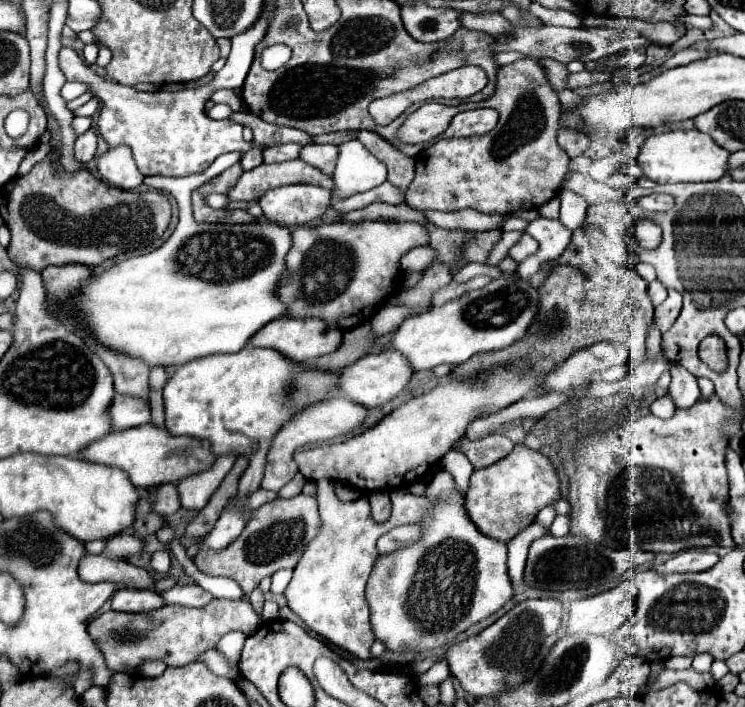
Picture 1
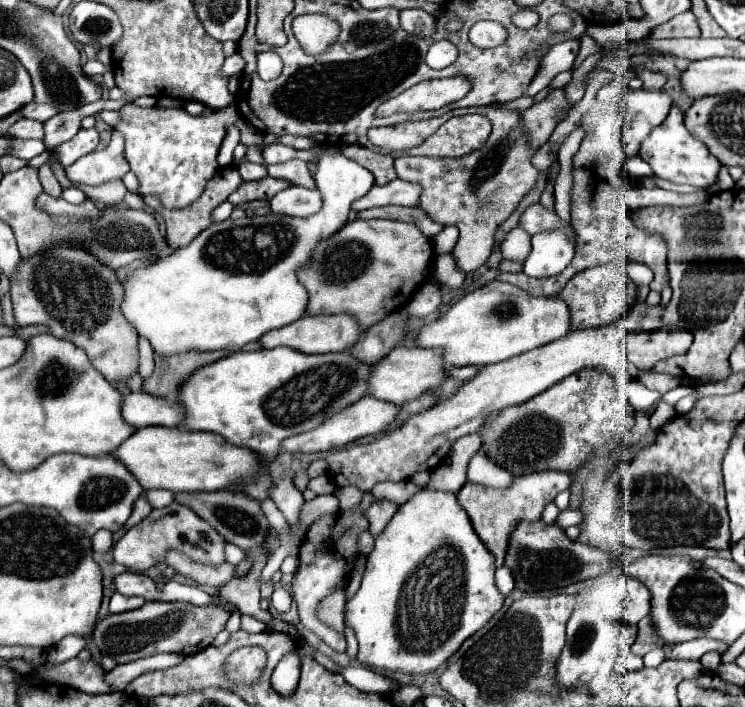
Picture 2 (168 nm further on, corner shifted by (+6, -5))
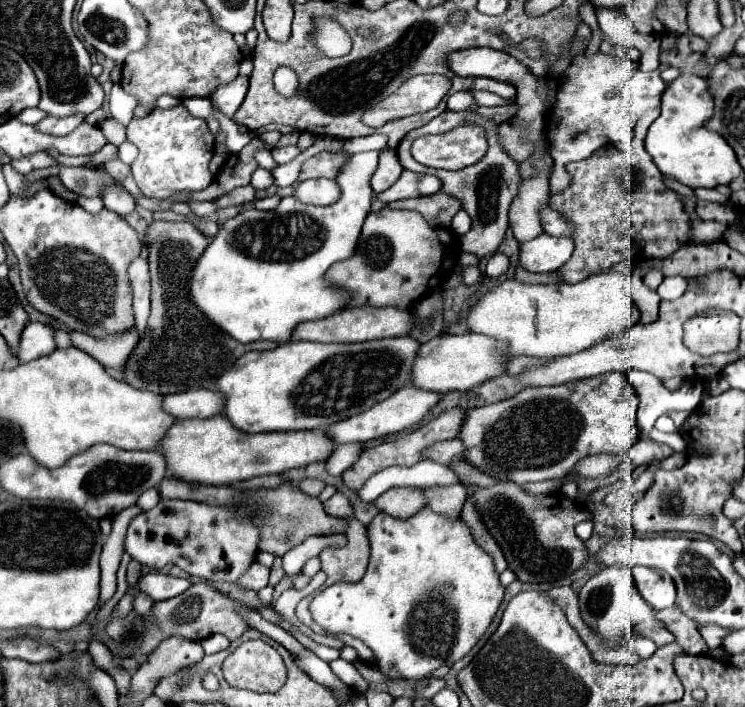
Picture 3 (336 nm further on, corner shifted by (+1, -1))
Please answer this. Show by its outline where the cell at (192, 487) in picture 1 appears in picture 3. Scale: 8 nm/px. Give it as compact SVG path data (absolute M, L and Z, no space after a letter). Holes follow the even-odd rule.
M152 487L152 489L144 491L144 495L138 499L138 503L136 503L136 505L140 505L144 511L148 511L148 509L156 507L158 503L160 503L160 491L158 491L156 487Z

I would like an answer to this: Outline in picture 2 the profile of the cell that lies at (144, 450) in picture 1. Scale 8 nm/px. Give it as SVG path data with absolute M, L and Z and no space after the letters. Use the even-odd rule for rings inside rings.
M143 427L137 429L127 441L121 443L117 451L113 451L113 457L127 463L129 471L135 475L135 479L141 483L143 489L169 489L169 491L223 491L227 487L237 485L243 479L251 479L257 475L263 467L259 463L259 455L255 455L251 449L243 447L231 447L221 435L211 435L209 431L179 431L179 427Z

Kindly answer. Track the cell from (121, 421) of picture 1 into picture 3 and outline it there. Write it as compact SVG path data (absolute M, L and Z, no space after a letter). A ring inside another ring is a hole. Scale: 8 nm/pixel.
M208 389L166 395L162 399L162 409L176 419L194 419L194 417L206 419L220 413L220 395Z

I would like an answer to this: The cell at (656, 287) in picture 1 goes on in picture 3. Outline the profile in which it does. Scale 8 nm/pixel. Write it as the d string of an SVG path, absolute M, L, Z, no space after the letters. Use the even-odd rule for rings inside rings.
M676 275L676 277L666 277L666 279L660 283L660 287L656 289L656 293L658 293L660 299L664 299L664 301L674 301L674 299L682 297L682 293L686 291L686 287L688 287L688 279Z

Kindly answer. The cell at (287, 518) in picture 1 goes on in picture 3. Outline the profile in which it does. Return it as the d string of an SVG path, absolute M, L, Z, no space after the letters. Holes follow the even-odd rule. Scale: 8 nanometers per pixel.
M336 493L334 497L330 497L326 503L324 503L324 509L328 515L332 517L348 517L352 515L352 507L348 503L348 499L342 495L342 493Z

